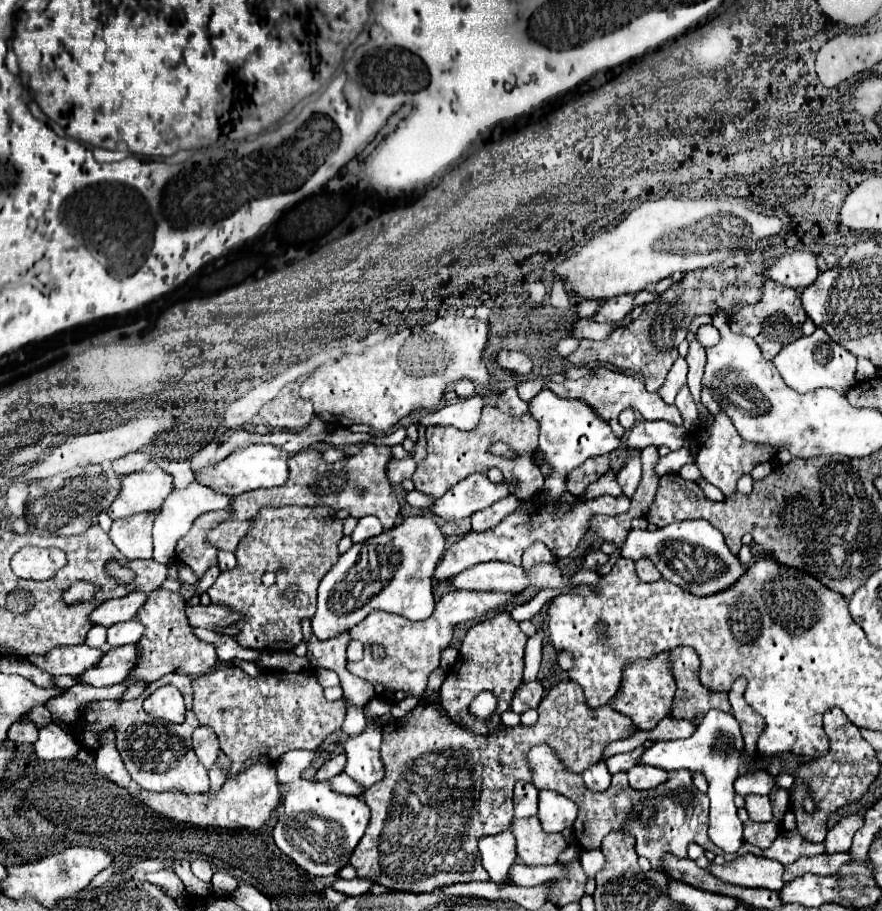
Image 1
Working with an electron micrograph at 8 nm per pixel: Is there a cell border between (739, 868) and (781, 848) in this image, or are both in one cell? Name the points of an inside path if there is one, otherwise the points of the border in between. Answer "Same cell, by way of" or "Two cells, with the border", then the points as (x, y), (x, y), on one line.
Two cells, with the border (725, 862), (733, 861), (745, 854), (752, 854), (758, 857), (764, 856), (766, 859), (774, 860), (784, 866)

